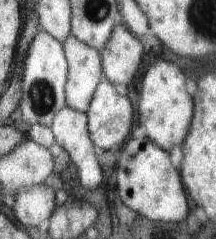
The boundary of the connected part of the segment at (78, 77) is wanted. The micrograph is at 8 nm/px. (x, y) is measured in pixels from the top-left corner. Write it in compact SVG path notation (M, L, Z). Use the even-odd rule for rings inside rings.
M74 33L64 46L70 62L68 104L71 108L88 113L98 86L105 79L103 53L82 42Z

